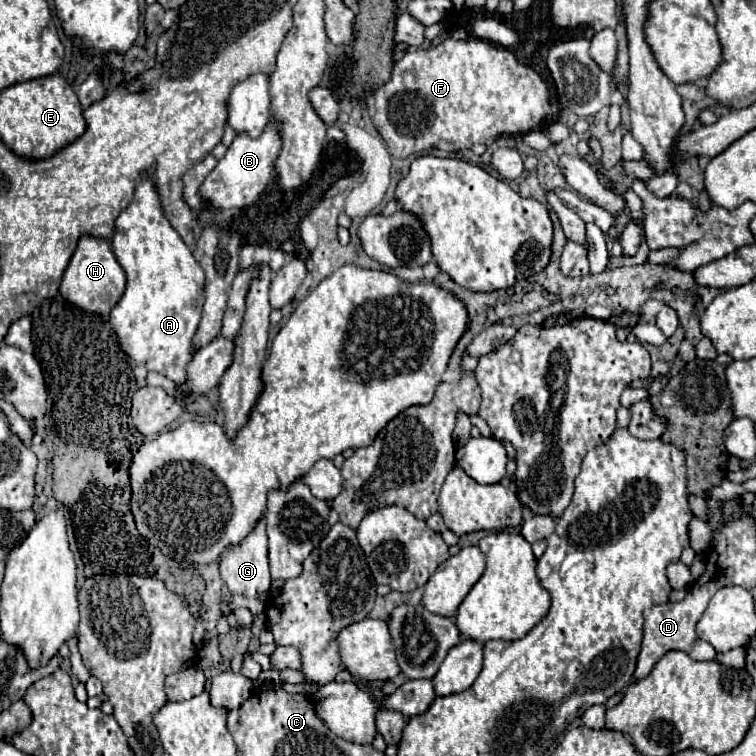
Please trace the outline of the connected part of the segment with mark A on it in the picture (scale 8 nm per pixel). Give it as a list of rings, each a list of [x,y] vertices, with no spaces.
[[[151,179],[141,181],[135,187],[135,195],[127,209],[115,219],[115,233],[111,239],[111,249],[119,261],[119,265],[127,273],[127,289],[119,303],[111,311],[109,323],[113,325],[121,349],[135,361],[145,365],[149,371],[157,371],[177,385],[185,383],[185,369],[193,357],[193,337],[197,333],[197,325],[201,319],[203,307],[203,289],[205,289],[205,273],[201,265],[195,261],[191,249],[183,243],[179,233],[169,225],[169,219],[163,213],[161,197]]]

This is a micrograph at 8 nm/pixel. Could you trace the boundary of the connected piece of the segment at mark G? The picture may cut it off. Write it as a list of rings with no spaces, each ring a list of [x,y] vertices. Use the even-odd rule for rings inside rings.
[[[261,517],[251,533],[245,537],[245,541],[237,543],[237,545],[229,545],[221,559],[221,577],[225,581],[225,585],[229,587],[229,591],[233,595],[247,595],[253,597],[257,593],[263,593],[271,587],[271,577],[269,577],[269,559],[267,559],[267,533],[265,533],[265,517]]]

